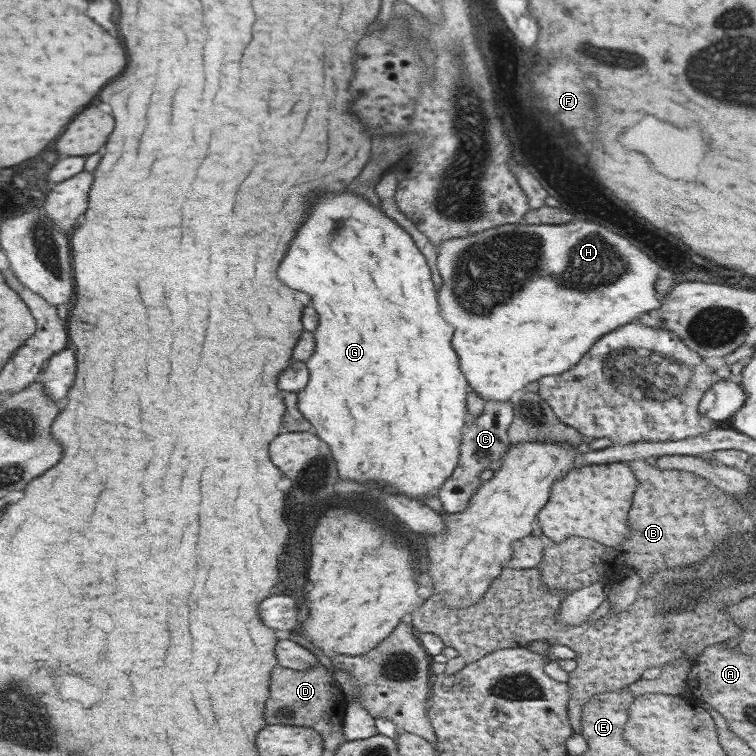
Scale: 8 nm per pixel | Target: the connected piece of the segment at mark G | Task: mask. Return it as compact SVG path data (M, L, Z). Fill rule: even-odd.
M341 190L339 194L323 194L323 198L319 198L319 202L315 202L315 206L311 208L307 222L303 224L303 230L299 230L299 238L291 242L291 250L287 252L287 258L279 268L279 278L283 278L283 282L291 288L307 292L321 314L321 324L315 332L317 350L309 360L310 381L303 390L297 392L300 400L298 409L314 426L315 434L323 438L327 446L331 446L331 454L335 454L335 462L339 462L339 478L363 482L363 484L391 486L398 495L417 499L418 502L423 502L429 494L435 494L435 491L431 491L439 488L457 466L457 456L460 455L461 426L465 420L467 382L465 382L465 375L457 366L459 364L457 355L453 347L449 346L449 338L454 328L439 316L437 292L433 288L427 262L423 254L415 248L409 234L403 228L399 228L391 218L383 216L379 208L371 206L365 198L353 194L351 190Z

